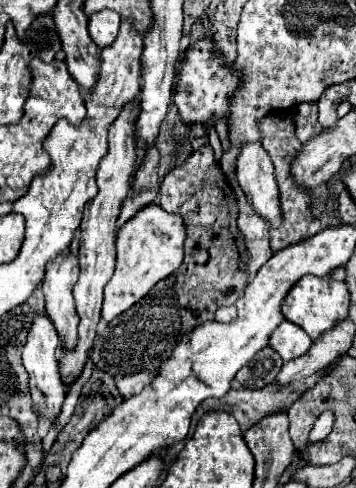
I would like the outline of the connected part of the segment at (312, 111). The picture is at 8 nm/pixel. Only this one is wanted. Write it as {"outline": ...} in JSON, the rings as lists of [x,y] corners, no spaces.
{"outline":[[[300,104],[296,112],[296,136],[300,142],[308,142],[316,134],[322,132],[318,122],[318,108],[316,104]]]}

